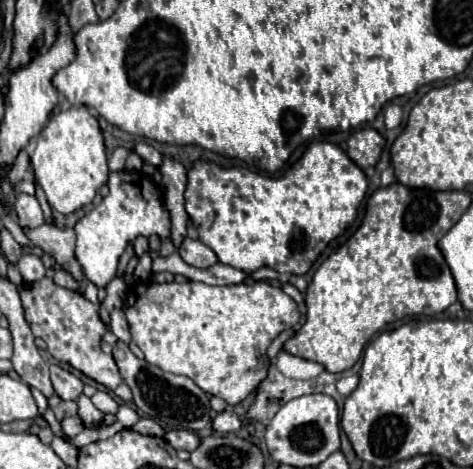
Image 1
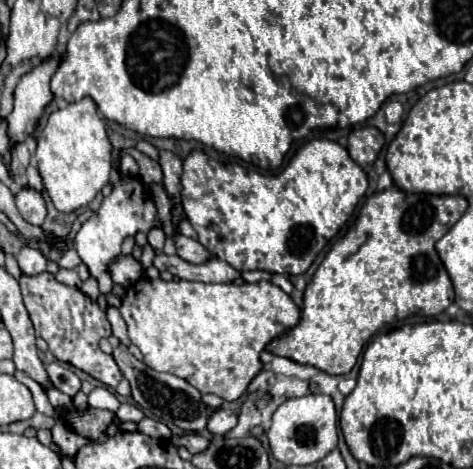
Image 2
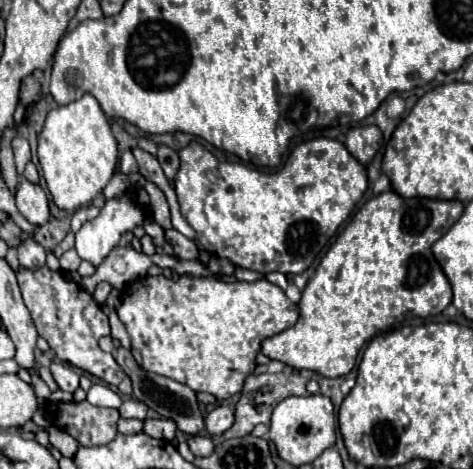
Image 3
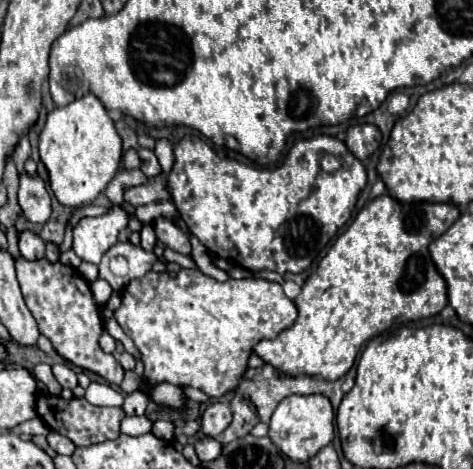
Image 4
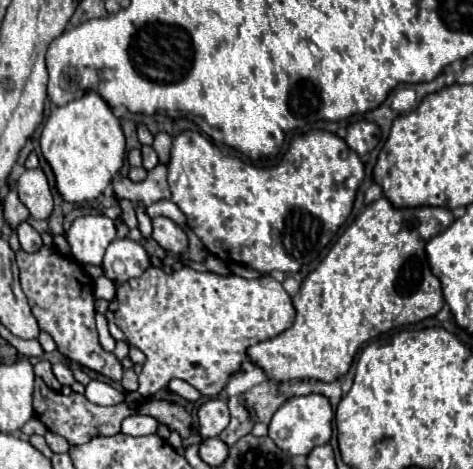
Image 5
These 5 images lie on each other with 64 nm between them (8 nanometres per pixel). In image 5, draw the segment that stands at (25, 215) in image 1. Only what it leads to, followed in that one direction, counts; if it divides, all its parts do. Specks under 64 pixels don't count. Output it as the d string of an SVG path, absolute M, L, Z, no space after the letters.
M40 168L22 172L18 178L18 196L34 220L46 220L52 214L52 192Z

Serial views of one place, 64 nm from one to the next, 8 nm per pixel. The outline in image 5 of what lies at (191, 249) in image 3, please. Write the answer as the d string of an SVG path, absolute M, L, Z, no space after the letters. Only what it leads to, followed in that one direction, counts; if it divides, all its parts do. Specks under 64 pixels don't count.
M158 216L152 220L152 226L154 226L152 238L164 250L168 250L172 254L186 254L188 252L188 238L186 238L184 230L178 224L174 224L170 218Z

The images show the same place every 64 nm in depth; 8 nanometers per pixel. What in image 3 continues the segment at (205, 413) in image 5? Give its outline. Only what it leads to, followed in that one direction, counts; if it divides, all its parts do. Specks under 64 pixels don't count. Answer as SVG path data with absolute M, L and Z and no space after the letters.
M216 406L208 416L206 416L206 430L212 436L224 434L228 428L234 424L234 412L228 406Z

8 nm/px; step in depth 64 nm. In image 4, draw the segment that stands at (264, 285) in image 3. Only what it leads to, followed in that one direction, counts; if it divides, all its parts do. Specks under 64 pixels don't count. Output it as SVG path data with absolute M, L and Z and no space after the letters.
M180 270L174 278L166 272L150 272L138 280L130 280L122 292L122 304L114 312L118 324L126 334L130 332L130 338L142 354L144 376L150 382L172 382L198 388L212 398L236 390L248 368L254 346L264 338L276 338L284 328L290 328L296 322L296 316L294 302L286 298L278 282L268 282L264 278L216 282L200 270Z

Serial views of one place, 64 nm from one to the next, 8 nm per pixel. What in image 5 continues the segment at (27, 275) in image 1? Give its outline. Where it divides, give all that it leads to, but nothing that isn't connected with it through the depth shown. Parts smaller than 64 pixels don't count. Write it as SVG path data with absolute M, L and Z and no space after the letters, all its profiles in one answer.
M22 222L18 226L18 238L20 238L20 246L24 248L24 252L30 252L30 254L38 252L44 246L40 234L30 224L26 224L26 222Z

